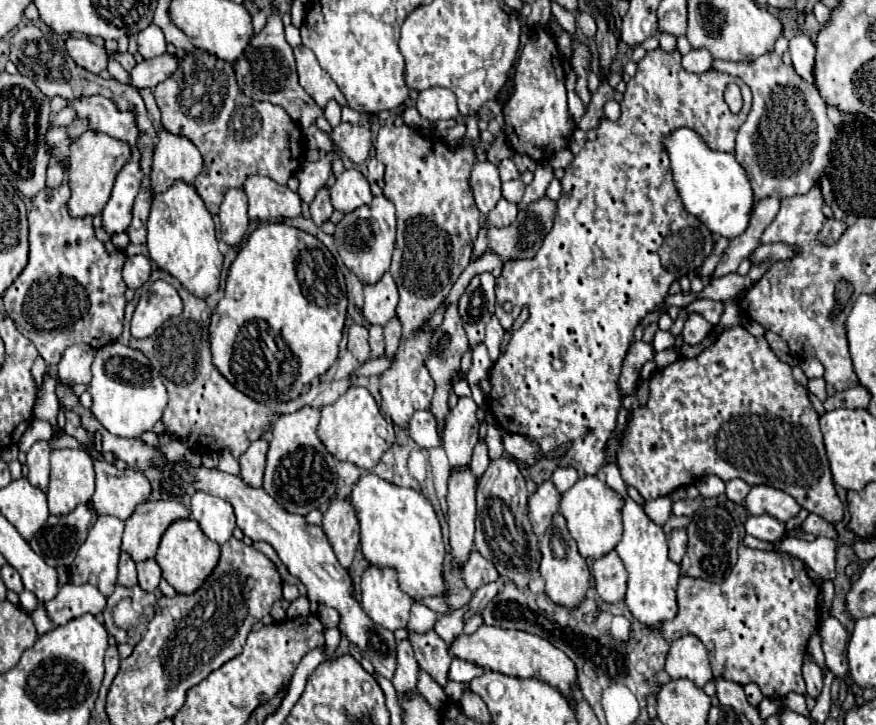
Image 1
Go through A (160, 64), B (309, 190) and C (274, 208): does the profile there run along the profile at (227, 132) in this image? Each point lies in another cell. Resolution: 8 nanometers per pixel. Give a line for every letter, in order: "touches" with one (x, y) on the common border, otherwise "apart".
A: touches (169, 76)
B: touches (299, 166)
C: touches (266, 176)

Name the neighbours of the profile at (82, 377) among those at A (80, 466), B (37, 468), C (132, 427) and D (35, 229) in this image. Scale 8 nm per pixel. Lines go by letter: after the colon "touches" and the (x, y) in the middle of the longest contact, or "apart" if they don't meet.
A: apart
B: apart
C: touches (91, 367)
D: touches (72, 345)

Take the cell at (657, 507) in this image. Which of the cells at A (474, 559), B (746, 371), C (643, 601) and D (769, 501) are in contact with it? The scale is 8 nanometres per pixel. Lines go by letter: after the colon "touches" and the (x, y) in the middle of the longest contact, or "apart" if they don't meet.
A: apart
B: touches (656, 497)
C: touches (649, 517)
D: apart

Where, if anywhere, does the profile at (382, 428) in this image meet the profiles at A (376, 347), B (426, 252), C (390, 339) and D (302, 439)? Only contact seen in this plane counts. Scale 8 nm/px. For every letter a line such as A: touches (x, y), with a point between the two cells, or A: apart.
A: apart
B: touches (386, 417)
C: apart
D: touches (321, 439)

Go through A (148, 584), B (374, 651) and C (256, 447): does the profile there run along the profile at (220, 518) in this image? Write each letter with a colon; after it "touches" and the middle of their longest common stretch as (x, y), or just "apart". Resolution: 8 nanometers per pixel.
A: apart
B: touches (223, 499)
C: apart

